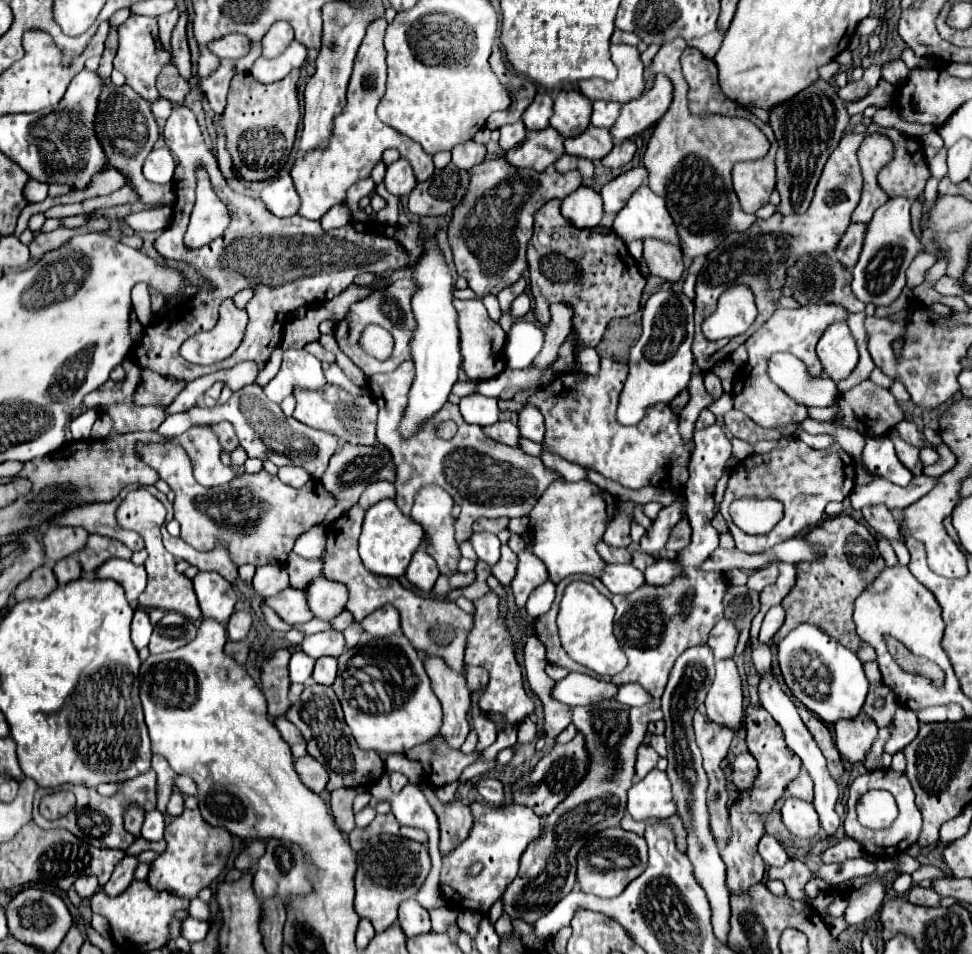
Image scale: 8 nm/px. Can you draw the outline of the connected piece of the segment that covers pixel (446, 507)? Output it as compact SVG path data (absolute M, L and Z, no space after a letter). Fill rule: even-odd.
M438 485L422 487L416 494L416 503L412 507L412 519L416 523L420 523L424 527L424 531L428 533L430 545L426 547L426 551L436 559L440 573L456 571L456 565L458 565L458 559L460 559L460 551L458 551L456 541L454 541L454 523L456 523L456 519L452 515L452 507L454 507L452 497Z

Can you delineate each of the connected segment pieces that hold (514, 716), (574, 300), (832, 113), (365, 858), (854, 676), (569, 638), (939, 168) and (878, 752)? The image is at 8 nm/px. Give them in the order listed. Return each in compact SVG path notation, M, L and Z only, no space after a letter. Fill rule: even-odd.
M488 591L484 597L474 601L476 613L474 613L474 627L468 633L468 645L466 645L466 663L480 665L490 673L490 681L486 689L480 695L480 709L484 713L498 713L506 723L518 725L524 721L524 717L532 715L536 709L534 697L524 689L524 677L522 667L516 659L514 651L514 639L506 627L506 619L500 615L500 597L494 591Z
M558 199L546 203L534 217L534 235L528 243L528 269L534 295L534 319L548 325L548 305L566 303L574 313L574 347L596 347L612 319L636 313L646 285L638 263L614 231L596 233L574 227L560 215Z
M818 79L814 85L804 89L804 93L794 95L790 101L784 101L782 105L774 105L770 109L768 123L778 141L778 151L774 161L776 179L778 179L776 189L780 191L782 197L778 211L782 215L806 211L806 207L812 201L812 193L820 179L826 159L830 157L830 153L836 149L838 141L846 133L848 113L844 109L844 101L838 97L832 85Z
M382 835L370 839L362 851L356 855L358 859L358 871L356 871L356 913L364 919L368 919L376 933L382 933L388 929L396 917L398 917L398 905L400 901L414 897L424 883L428 871L430 871L430 857L428 857L428 845L416 843L406 837L394 837L394 835Z
M804 623L790 631L778 643L778 663L792 695L822 721L836 723L838 719L854 719L860 713L870 689L862 661L820 627Z
M572 581L566 587L558 611L558 629L562 647L576 663L606 677L612 677L626 667L626 655L612 633L612 625L614 625L614 605L592 583Z
M940 149L940 153L930 161L930 165L928 165L928 169L930 169L930 173L932 173L932 177L936 177L936 179L942 179L944 175L946 175L946 149Z
M884 729L884 731L880 731L878 733L878 739L874 741L874 745L872 745L872 749L868 751L868 755L866 755L866 761L864 761L864 767L868 769L868 771L872 771L872 769L878 769L878 761L880 761L880 757L882 757L882 745L884 745L884 739L888 737L888 731Z

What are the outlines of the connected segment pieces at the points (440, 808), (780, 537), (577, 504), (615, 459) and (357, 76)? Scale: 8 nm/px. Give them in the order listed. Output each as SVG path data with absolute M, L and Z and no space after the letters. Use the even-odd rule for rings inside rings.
M422 785L422 789L440 821L440 853L448 853L462 839L468 837L468 833L474 825L472 809L470 809L470 805L464 805L462 801L452 801L452 803L438 801L434 795L434 789L430 785Z
M790 439L788 445L784 447L776 447L766 455L750 455L740 465L736 465L730 471L724 499L720 503L720 513L728 523L728 529L736 541L736 549L746 553L762 553L780 541L786 541L798 533L808 531L810 527L816 527L824 519L824 507L830 501L844 501L844 497L854 487L854 471L852 467L846 467L844 457L837 455L838 451L840 445L836 441L828 449L817 450L808 447L800 439ZM744 495L774 497L782 501L784 503L782 521L766 535L748 535L744 531L738 531L738 527L732 525L732 519L728 515L728 505L730 501L734 501L734 497L738 499Z
M588 479L578 483L554 481L542 493L530 511L530 531L536 535L532 553L544 561L550 581L558 583L560 579L574 573L598 577L604 561L596 553L594 545L602 539L606 525L614 517L614 507L616 499Z
M602 359L600 363L602 363L602 369L600 369L600 375L596 375L596 377L586 375L582 381L574 381L572 375L558 373L548 387L542 387L540 391L532 393L526 399L532 405L536 405L540 409L540 413L544 415L544 421L546 421L544 443L550 449L554 449L560 457L564 457L566 461L572 461L572 463L578 463L592 471L598 471L600 475L604 475L624 487L642 489L646 485L656 488L661 485L669 485L670 490L680 493L684 483L688 481L686 467L688 467L690 453L692 453L692 443L686 443L678 431L680 417L668 405L660 403L660 405L654 405L652 409L648 409L648 413L644 415L644 419L638 425L632 425L632 427L620 425L616 421L616 407L618 407L618 395L622 391L626 375L628 375L628 365L612 361L612 359Z
M378 17L368 29L366 37L358 49L354 59L354 71L348 85L348 103L344 111L334 119L334 135L324 151L312 151L296 159L290 175L294 179L296 193L300 197L298 215L304 219L318 221L332 205L344 203L346 189L362 179L370 177L372 167L382 159L384 149L398 149L402 157L406 157L416 173L418 181L426 181L434 173L432 155L428 155L418 143L398 133L396 129L384 125L376 115L376 105L382 101L386 93L386 49L384 49L384 31L386 19Z

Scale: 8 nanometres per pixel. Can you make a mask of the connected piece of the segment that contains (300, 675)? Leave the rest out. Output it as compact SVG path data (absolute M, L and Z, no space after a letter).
M302 651L292 653L292 659L290 659L290 679L292 679L292 683L304 683L306 679L310 679L312 669L314 669L312 657L308 657Z

